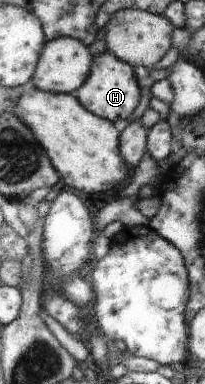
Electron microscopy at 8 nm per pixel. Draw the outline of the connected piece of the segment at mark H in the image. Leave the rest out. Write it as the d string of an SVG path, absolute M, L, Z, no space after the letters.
M107 52L95 58L91 75L73 95L86 111L115 124L119 120L125 121L131 117L139 105L141 94L133 67L129 63L117 60L113 54Z

